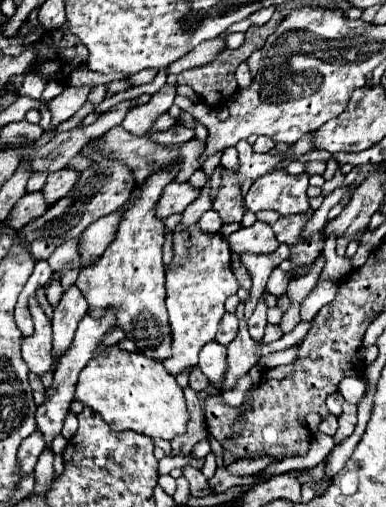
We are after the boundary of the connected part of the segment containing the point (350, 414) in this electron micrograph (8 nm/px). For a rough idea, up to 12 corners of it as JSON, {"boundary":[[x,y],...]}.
{"boundary":[[343,403],[339,429],[333,435],[339,445],[357,425],[357,405]]}

